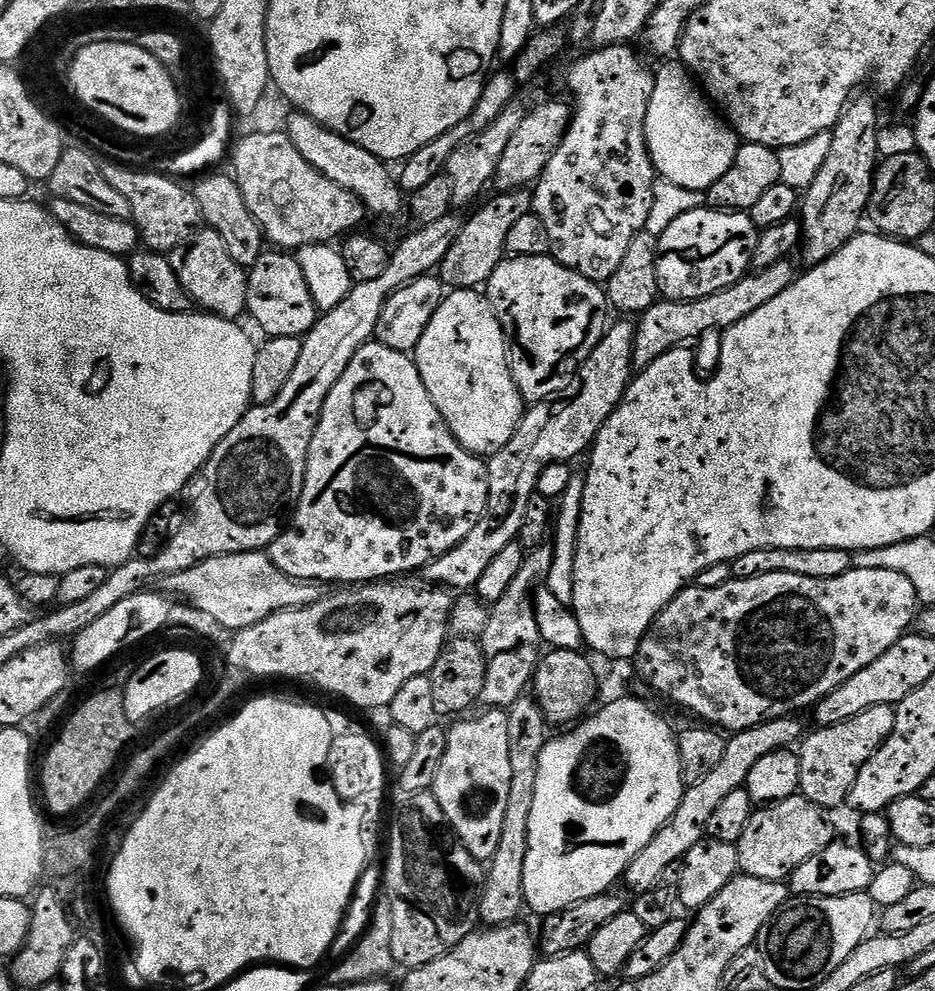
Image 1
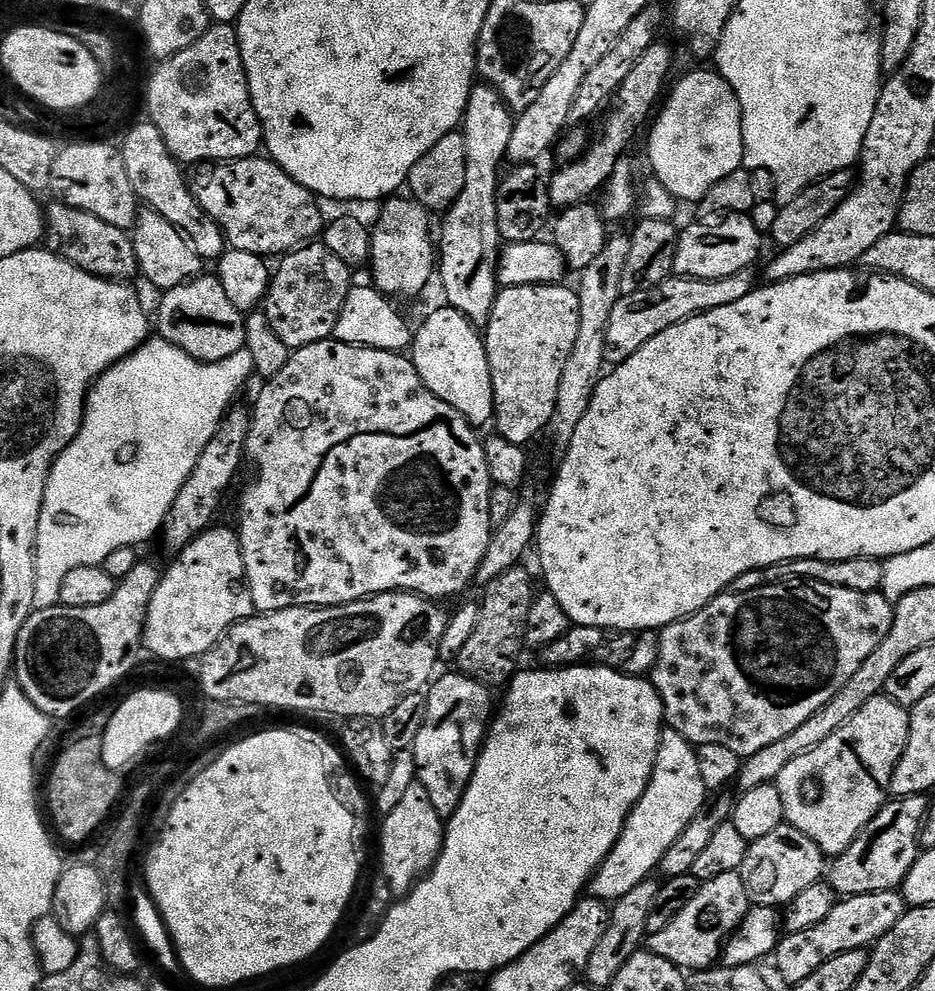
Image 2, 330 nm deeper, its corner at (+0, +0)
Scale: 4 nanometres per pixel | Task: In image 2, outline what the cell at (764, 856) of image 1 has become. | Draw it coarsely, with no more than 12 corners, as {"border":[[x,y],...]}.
{"border":[[787,822],[751,841],[749,901],[787,906],[821,883],[824,851]]}

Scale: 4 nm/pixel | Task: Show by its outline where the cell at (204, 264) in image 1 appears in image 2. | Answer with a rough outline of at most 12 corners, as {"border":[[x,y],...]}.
{"border":[[215,275],[163,293],[159,339],[203,364],[246,348],[245,313]]}

